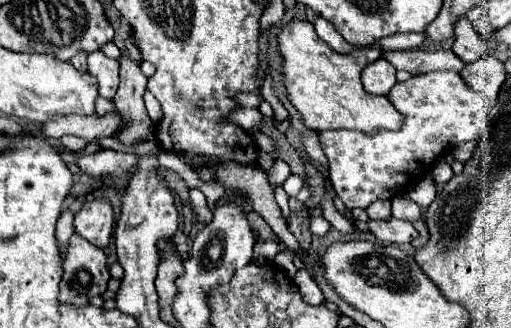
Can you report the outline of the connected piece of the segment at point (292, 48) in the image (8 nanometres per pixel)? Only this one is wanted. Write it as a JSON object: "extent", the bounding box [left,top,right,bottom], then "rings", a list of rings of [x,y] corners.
{"extent":[278,21,402,135],"rings":[[[292,21],[286,25],[278,35],[278,49],[284,55],[284,85],[288,97],[302,113],[308,129],[354,129],[366,135],[374,135],[380,129],[402,129],[402,113],[394,109],[386,97],[368,93],[360,81],[362,69],[356,69],[356,65],[370,65],[370,61],[376,61],[382,55],[380,49],[356,49],[342,55],[324,43],[308,21]]]}

